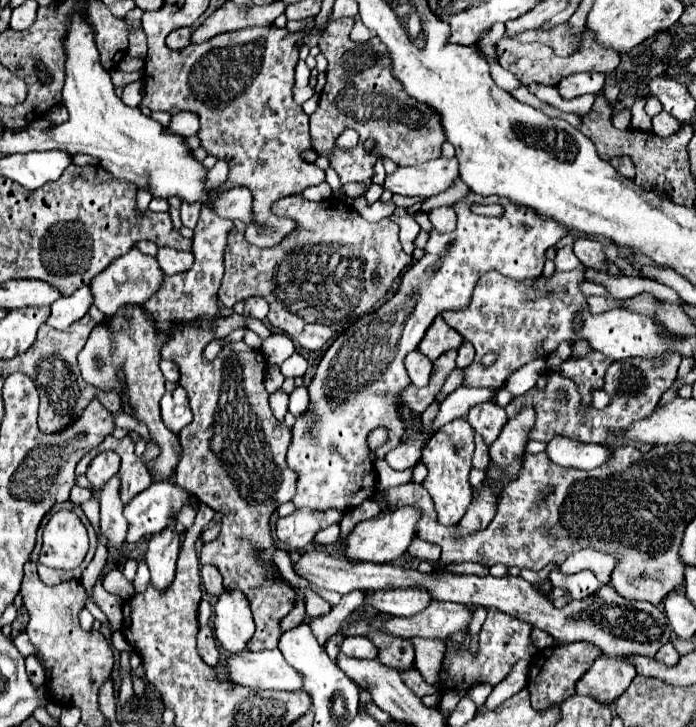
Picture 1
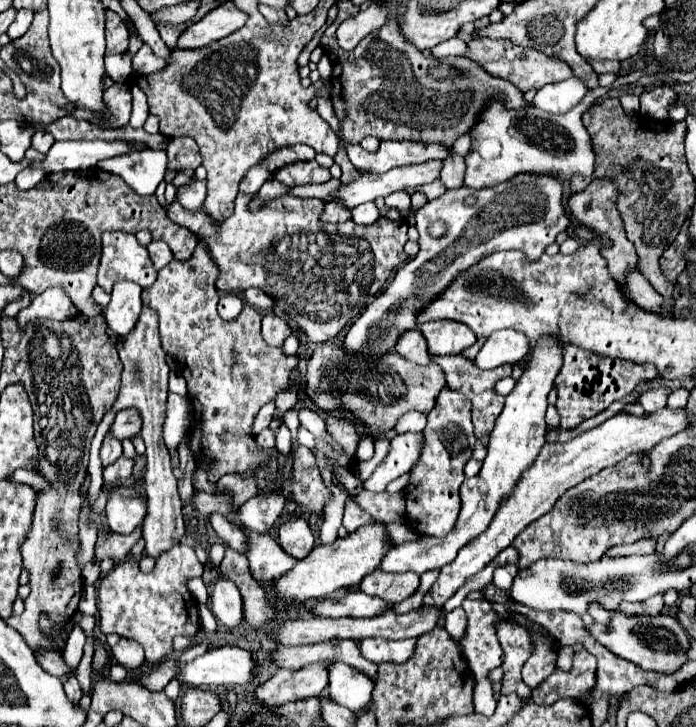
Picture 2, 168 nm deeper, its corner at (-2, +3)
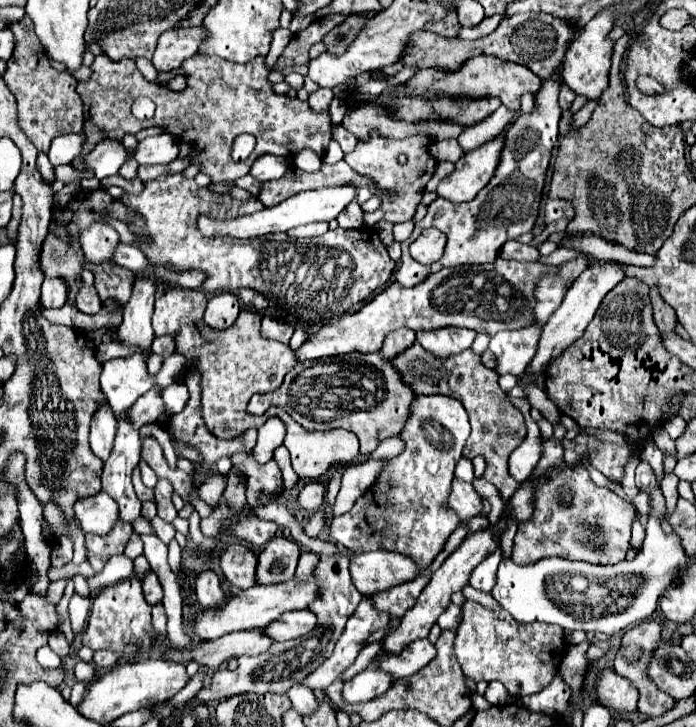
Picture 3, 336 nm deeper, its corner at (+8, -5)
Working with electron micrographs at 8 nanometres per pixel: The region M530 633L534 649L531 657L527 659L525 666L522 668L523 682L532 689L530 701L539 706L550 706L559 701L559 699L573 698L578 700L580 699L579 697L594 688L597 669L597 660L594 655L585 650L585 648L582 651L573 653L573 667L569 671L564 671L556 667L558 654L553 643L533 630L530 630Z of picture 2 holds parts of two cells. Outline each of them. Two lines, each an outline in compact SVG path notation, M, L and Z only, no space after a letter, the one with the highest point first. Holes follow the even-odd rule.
M530 630L530 633L534 649L531 657L527 659L525 666L522 668L522 679L533 690L556 669L558 654L553 643L543 635L541 636L533 630Z
M585 650L573 653L572 665L569 671L559 667L531 691L530 701L539 706L550 706L559 699L580 699L595 686L597 660L594 655Z

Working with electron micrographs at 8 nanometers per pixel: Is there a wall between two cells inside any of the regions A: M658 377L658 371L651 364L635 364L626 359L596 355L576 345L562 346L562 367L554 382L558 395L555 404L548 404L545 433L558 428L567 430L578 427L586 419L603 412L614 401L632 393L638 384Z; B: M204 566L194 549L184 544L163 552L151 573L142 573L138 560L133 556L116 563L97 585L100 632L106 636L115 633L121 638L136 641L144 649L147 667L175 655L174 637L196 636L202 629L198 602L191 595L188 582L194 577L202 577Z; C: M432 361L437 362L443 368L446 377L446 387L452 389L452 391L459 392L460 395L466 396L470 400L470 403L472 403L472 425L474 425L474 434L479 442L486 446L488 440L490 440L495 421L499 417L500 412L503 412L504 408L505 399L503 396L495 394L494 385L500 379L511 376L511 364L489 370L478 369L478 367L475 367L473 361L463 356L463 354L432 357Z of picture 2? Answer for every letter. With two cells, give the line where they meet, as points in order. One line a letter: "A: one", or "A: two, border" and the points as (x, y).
A: two, border (554, 404), (558, 414), (559, 427)
B: one
C: one

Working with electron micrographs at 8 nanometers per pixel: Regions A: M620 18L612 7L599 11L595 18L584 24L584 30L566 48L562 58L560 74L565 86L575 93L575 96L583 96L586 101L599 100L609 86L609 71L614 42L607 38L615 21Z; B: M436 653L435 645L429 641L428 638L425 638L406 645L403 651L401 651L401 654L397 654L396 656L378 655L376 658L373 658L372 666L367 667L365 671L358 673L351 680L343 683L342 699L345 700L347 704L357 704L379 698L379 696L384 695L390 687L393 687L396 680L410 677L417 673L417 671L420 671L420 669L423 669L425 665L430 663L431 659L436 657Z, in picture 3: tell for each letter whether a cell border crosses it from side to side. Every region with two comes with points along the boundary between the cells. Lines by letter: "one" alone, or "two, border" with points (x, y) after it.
A: one
B: two, border (372, 665), (381, 668), (396, 679)

